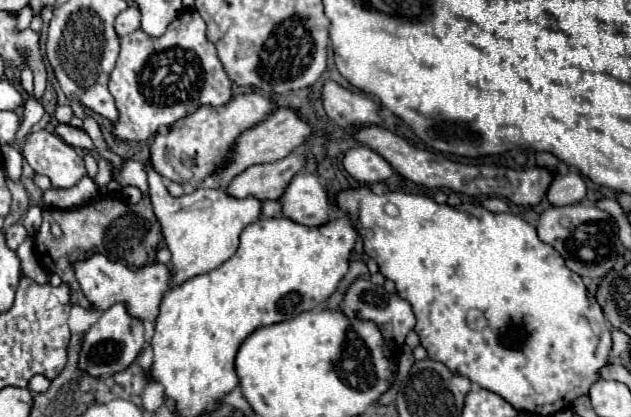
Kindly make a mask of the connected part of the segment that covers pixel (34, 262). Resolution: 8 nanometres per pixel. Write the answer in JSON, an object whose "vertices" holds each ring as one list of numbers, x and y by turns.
{"vertices":[[26,239,18,251,16,251,18,259,20,259,20,265,22,265,22,273,30,279,34,279,38,285,44,285,48,283,48,273,44,271,44,267,40,265,40,259,34,251,34,241,32,239]]}

